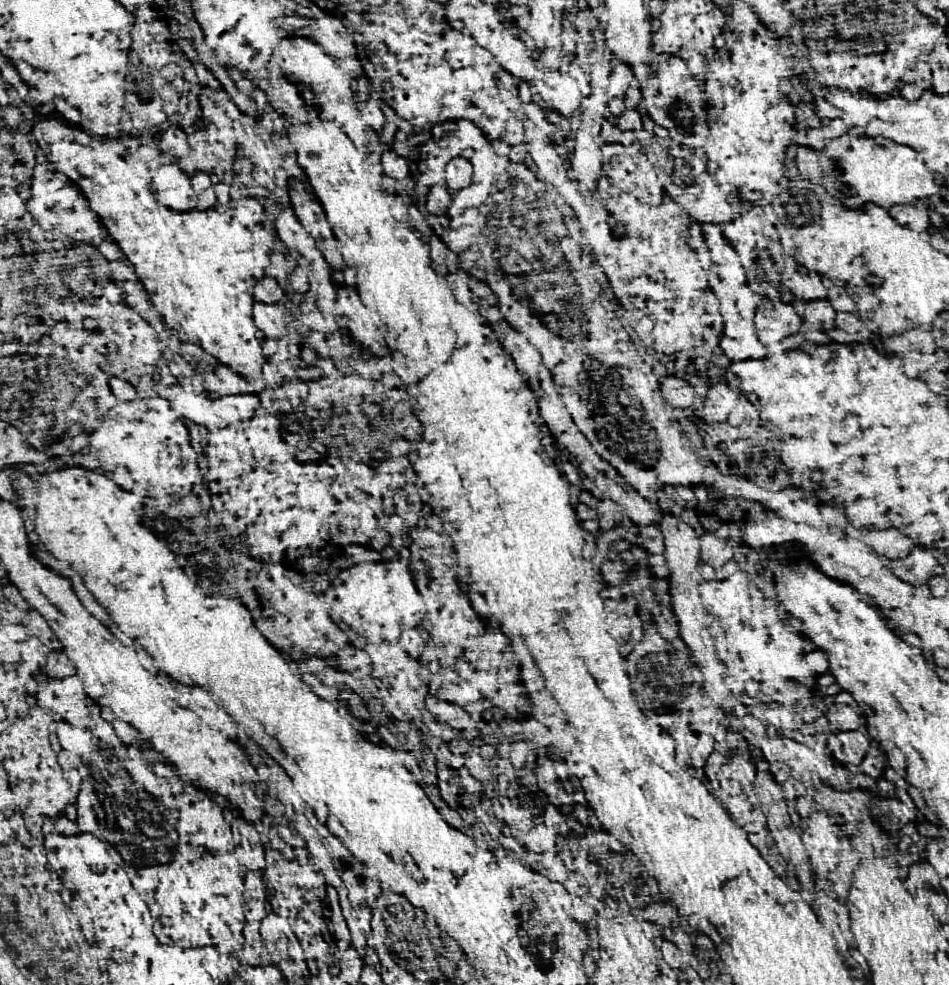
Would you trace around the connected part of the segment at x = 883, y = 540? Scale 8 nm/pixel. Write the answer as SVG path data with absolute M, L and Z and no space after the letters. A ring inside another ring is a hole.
M873 528L873 530L865 532L863 542L873 552L877 552L879 556L885 556L885 558L905 558L911 552L911 548L915 546L913 540L905 538L905 534L901 534L899 530L893 530L893 528L885 528L885 530Z

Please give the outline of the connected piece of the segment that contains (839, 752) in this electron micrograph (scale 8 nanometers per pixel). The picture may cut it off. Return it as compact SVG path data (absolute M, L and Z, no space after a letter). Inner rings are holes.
M865 727L829 736L829 750L841 766L859 766L870 748L871 739Z

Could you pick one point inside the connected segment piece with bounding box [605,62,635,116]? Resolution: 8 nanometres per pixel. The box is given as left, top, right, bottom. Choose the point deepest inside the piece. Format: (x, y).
(621, 76)

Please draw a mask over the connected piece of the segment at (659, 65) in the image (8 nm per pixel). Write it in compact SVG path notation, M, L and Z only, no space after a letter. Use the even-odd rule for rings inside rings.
M651 56L651 78L643 86L643 100L647 104L647 116L667 130L671 142L683 148L703 148L709 138L709 126L703 110L703 94L697 82L687 74L679 56Z

